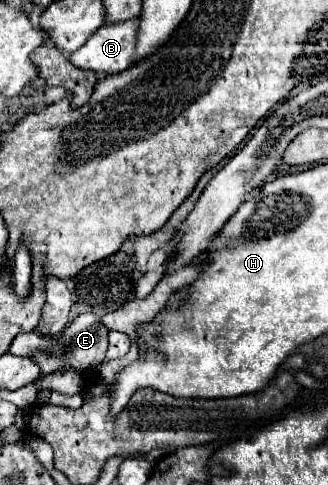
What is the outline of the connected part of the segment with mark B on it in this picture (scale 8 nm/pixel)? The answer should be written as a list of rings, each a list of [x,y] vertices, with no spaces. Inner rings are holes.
[[[139,17],[133,21],[119,21],[115,25],[103,25],[87,43],[71,53],[71,63],[81,69],[93,69],[99,75],[119,73],[131,65],[137,45]]]

